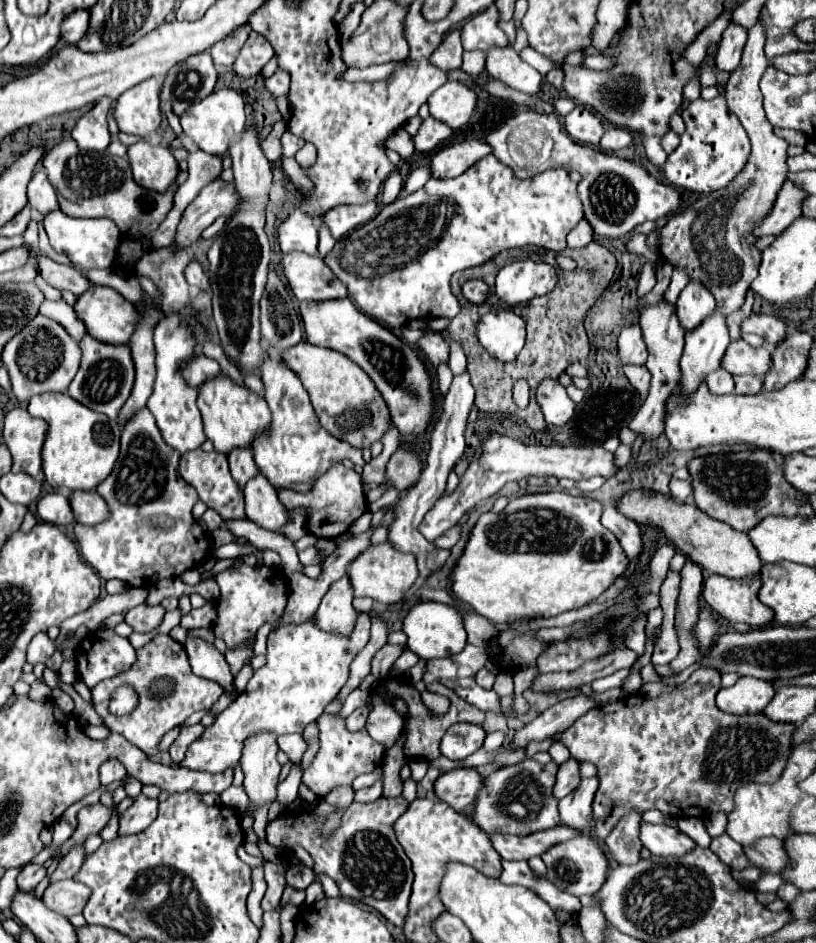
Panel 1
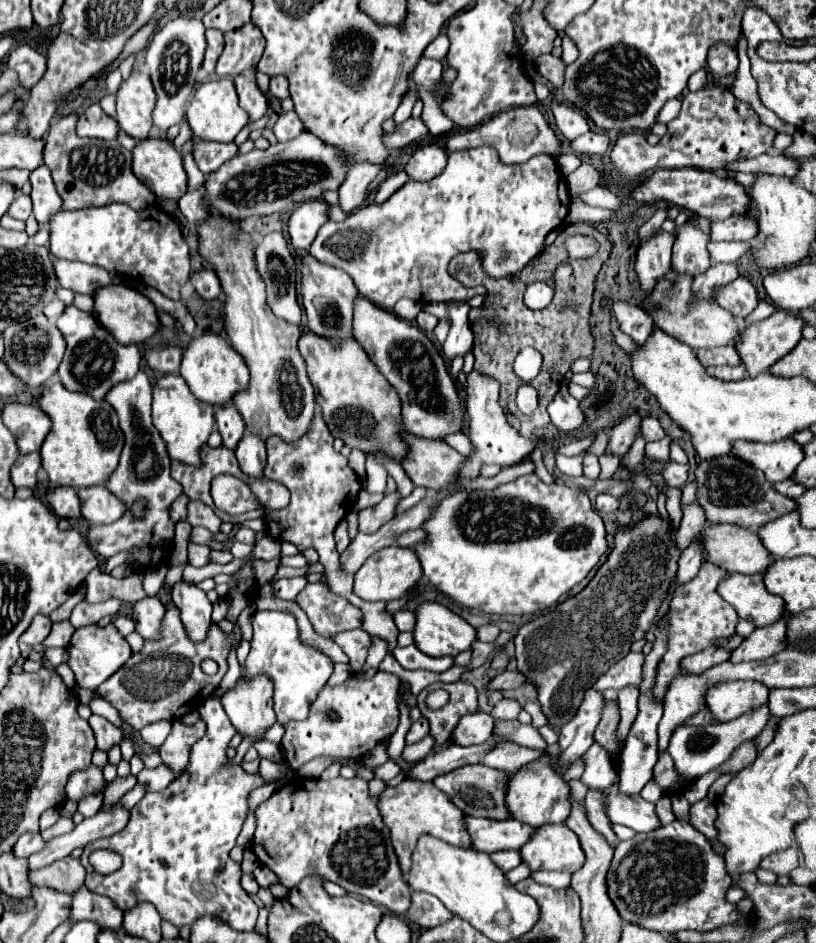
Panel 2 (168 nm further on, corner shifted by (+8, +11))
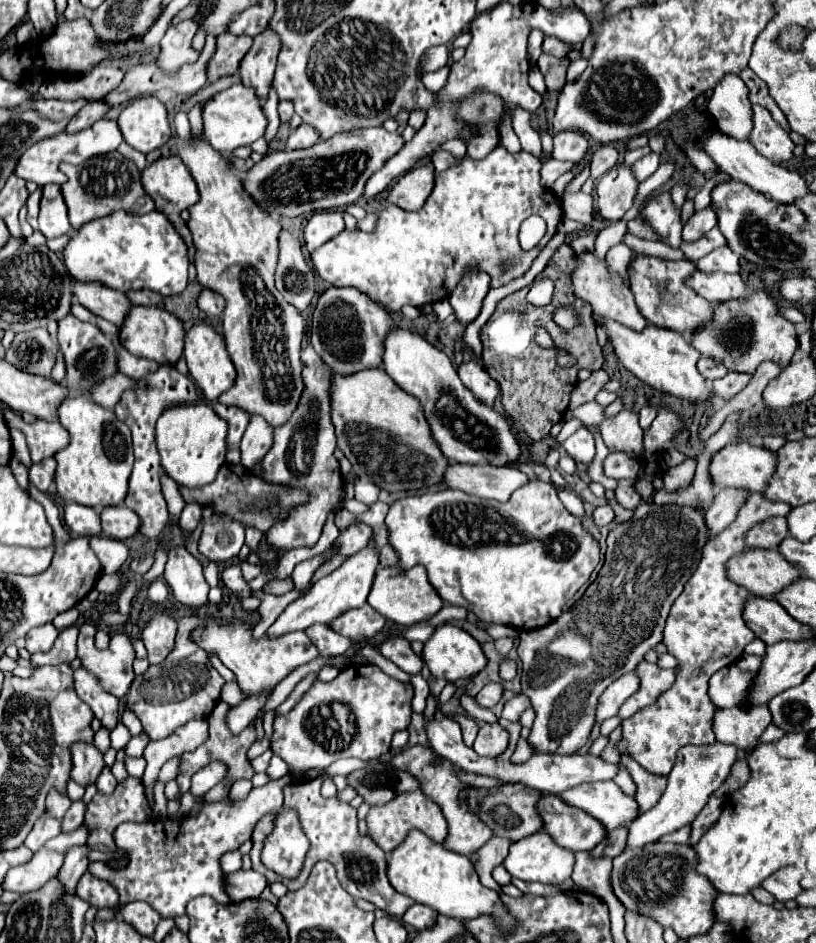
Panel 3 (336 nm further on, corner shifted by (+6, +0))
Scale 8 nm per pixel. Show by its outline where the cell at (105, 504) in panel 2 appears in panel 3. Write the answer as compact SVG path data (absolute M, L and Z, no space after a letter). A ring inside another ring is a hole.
M116 505L114 509L102 509L102 531L104 535L124 541L140 531L140 517L126 505Z

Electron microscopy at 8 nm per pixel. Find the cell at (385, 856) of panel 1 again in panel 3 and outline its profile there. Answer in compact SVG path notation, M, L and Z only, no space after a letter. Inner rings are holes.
M322 775L316 777L316 779L310 779L310 781L304 781L304 783L288 783L284 787L284 801L286 801L286 807L292 807L292 809L298 809L298 817L300 817L300 825L306 833L306 837L310 839L312 847L310 847L310 853L306 857L306 865L300 873L300 877L296 881L290 881L290 879L280 879L276 873L270 873L270 869L266 869L262 863L260 863L260 853L262 853L262 845L264 845L264 839L266 839L266 833L270 833L272 825L270 825L270 819L262 819L260 823L256 823L254 827L254 833L252 833L252 851L250 851L250 859L252 859L252 869L262 873L268 883L274 883L274 881L280 881L284 883L290 891L296 891L300 887L306 885L306 879L314 867L314 863L326 859L330 861L336 869L338 869L338 879L342 881L342 887L346 891L350 891L352 897L356 899L366 899L370 903L374 903L378 909L386 911L388 915L394 915L394 917L400 917L414 901L410 901L410 897L398 893L388 877L386 877L386 853L370 839L370 837L364 837L358 833L358 819L356 819L356 809L350 807L350 803L342 803L338 797L322 797L320 795L320 785L322 785Z

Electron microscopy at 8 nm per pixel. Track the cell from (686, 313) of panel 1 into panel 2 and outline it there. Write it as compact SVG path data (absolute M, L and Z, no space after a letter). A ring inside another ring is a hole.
M686 222L678 238L674 242L674 254L672 254L672 270L676 274L690 274L698 276L704 274L710 268L710 254L706 250L708 236L696 230L690 222Z

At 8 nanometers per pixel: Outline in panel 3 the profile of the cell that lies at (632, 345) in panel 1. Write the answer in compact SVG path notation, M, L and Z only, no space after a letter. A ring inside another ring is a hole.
M582 251L576 255L576 267L572 271L572 291L578 299L586 301L592 305L592 311L610 319L616 319L618 323L630 327L630 329L644 329L646 327L646 319L642 315L638 315L634 297L628 289L628 285L624 283L624 279L620 275L612 275L608 271L606 259L598 259L592 251Z

